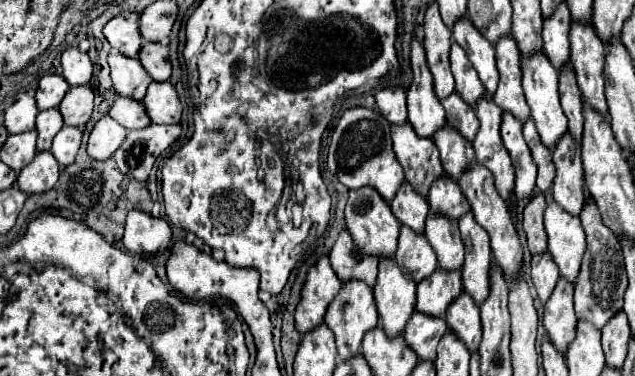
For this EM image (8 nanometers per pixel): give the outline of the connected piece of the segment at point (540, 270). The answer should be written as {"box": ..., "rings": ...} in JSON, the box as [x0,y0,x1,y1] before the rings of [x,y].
{"box":[530,251,560,303],"rings":[[[548,251],[532,257],[532,261],[530,261],[530,275],[532,275],[532,281],[536,285],[540,301],[546,303],[548,297],[552,295],[552,289],[554,289],[558,277],[560,277],[558,267],[552,261],[552,255]]]}

